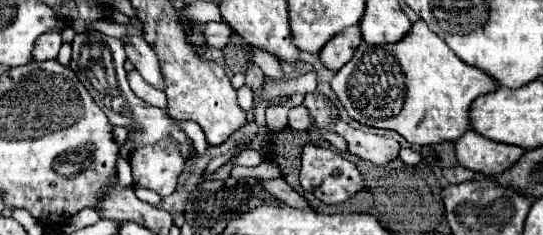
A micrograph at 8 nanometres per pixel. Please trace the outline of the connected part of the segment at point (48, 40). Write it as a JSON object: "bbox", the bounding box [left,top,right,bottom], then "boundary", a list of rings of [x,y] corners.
{"bbox":[32,32,62,62],"boundary":[[[48,32],[48,34],[42,34],[38,40],[36,40],[36,46],[32,50],[32,60],[36,62],[44,62],[44,60],[54,60],[60,52],[60,46],[62,46],[62,38],[60,38],[60,32]]]}

